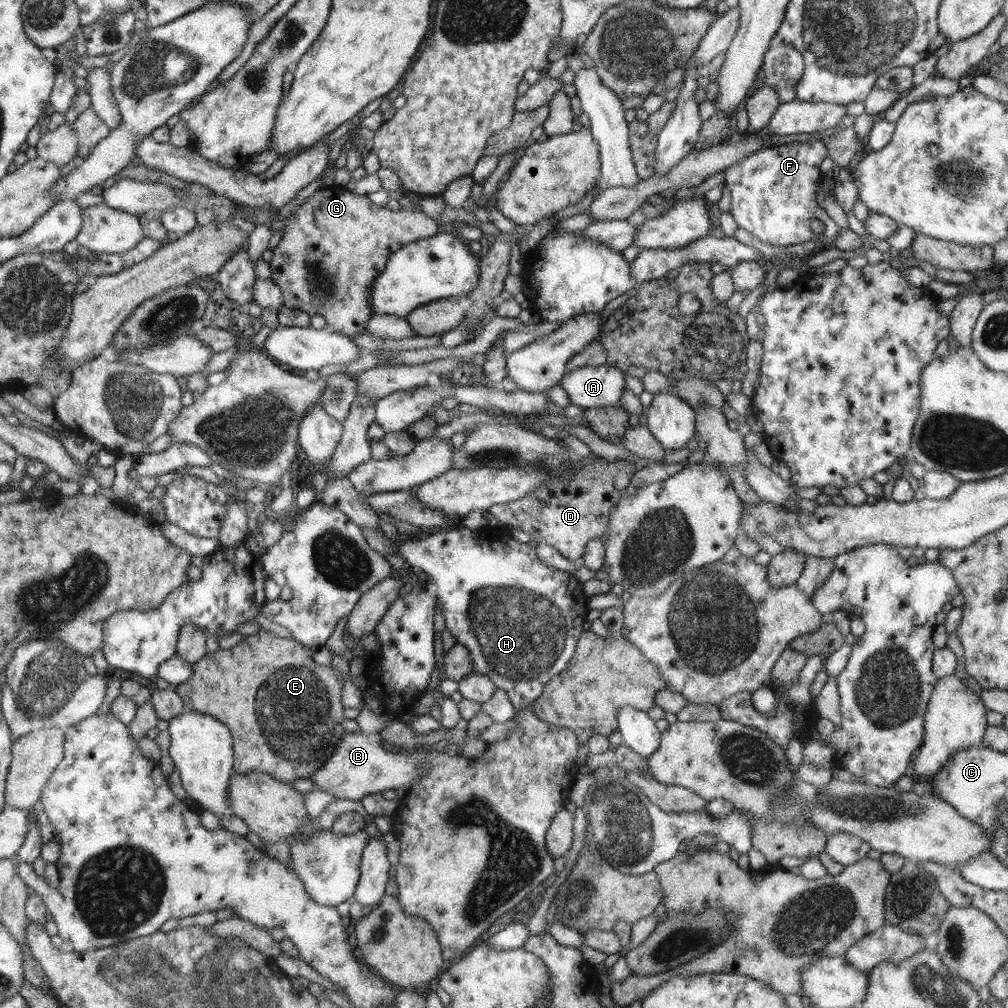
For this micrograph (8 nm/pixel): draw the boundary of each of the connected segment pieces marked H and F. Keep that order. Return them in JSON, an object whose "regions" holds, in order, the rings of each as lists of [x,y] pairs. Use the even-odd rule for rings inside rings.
{"regions":[[[[487,525],[486,528],[470,530],[466,527],[460,527],[458,530],[450,530],[448,532],[438,532],[433,535],[428,535],[424,539],[410,536],[402,536],[396,542],[396,551],[398,555],[406,559],[412,565],[412,568],[422,573],[425,580],[430,580],[438,587],[437,604],[440,604],[442,612],[444,612],[444,620],[446,630],[454,636],[456,643],[464,646],[468,650],[474,664],[474,672],[488,676],[490,680],[508,694],[510,702],[514,705],[515,710],[524,710],[528,706],[532,706],[532,702],[544,692],[544,687],[548,681],[555,675],[562,672],[570,662],[572,655],[575,653],[578,637],[582,634],[587,626],[586,615],[589,612],[588,602],[589,596],[584,593],[583,583],[578,580],[575,573],[560,571],[548,566],[546,562],[540,560],[536,556],[536,549],[528,543],[522,543],[512,537],[510,528],[507,525],[501,527],[492,527]]],[[[810,139],[806,142],[794,141],[784,145],[764,147],[758,152],[750,153],[748,157],[732,164],[726,170],[724,186],[731,192],[730,214],[740,228],[751,232],[766,245],[777,248],[790,245],[806,244],[807,248],[830,246],[832,240],[838,236],[840,228],[828,213],[816,202],[816,192],[823,174],[820,171],[822,160],[828,156],[828,147],[820,139]],[[816,218],[824,224],[824,232],[820,235],[810,228],[810,220]]]]}

